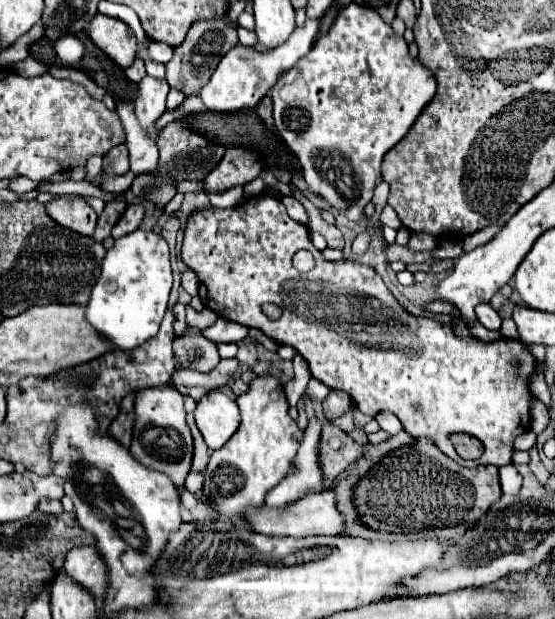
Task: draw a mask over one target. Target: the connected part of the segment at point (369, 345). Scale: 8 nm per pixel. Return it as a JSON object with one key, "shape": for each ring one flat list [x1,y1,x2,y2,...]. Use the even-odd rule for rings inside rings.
{"shape":[[269,194,251,196,241,206,227,210,211,206,193,210,185,224,181,260,197,274,199,298,209,310,247,328,259,328,279,344,293,346,307,360,313,378,333,390,347,392,363,414,375,416,381,410,393,412,413,438,423,434,431,436,439,450,461,466,511,464,515,438,529,430,529,376,535,370,535,358,519,340,461,340,455,336,451,324,405,312,371,266,351,258,337,262,325,260,311,244,307,226,291,220,283,202],[261,248,265,260,271,260,271,270,265,270,265,262,261,262],[297,250,309,250,315,256,317,264,311,272,301,274,293,268,291,258],[263,302,277,304,283,310,281,318,269,320,261,312],[453,432,465,432,479,438,485,446,481,460,467,462,457,456,447,438]]}

